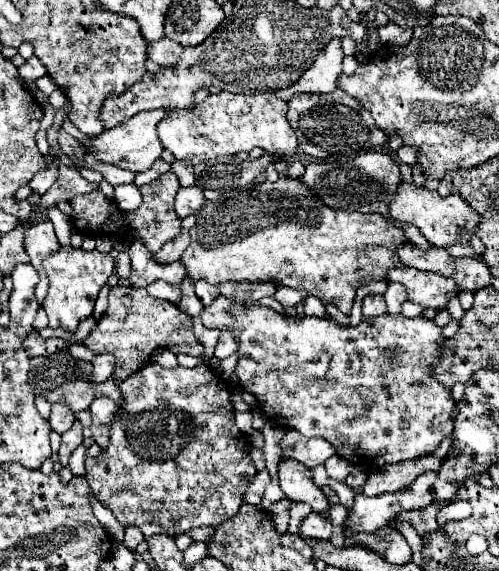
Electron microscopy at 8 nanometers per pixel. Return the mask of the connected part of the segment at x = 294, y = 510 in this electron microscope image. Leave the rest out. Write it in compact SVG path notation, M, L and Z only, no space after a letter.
M294 502L290 508L290 520L287 533L298 534L301 521L312 512L308 504L298 504Z

